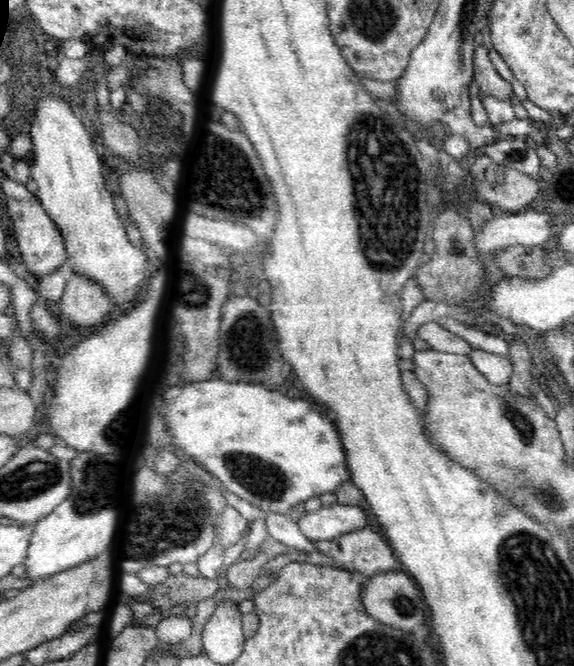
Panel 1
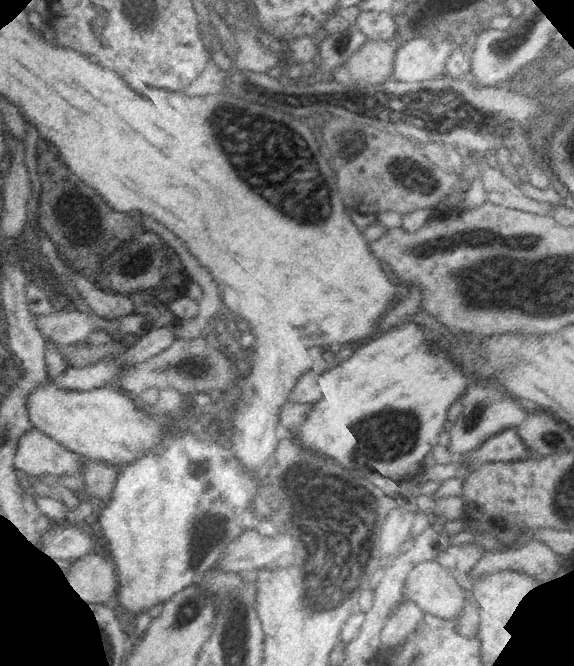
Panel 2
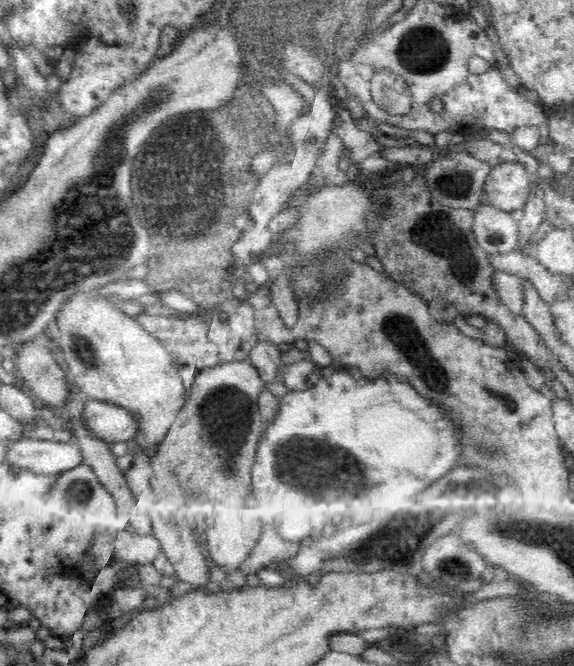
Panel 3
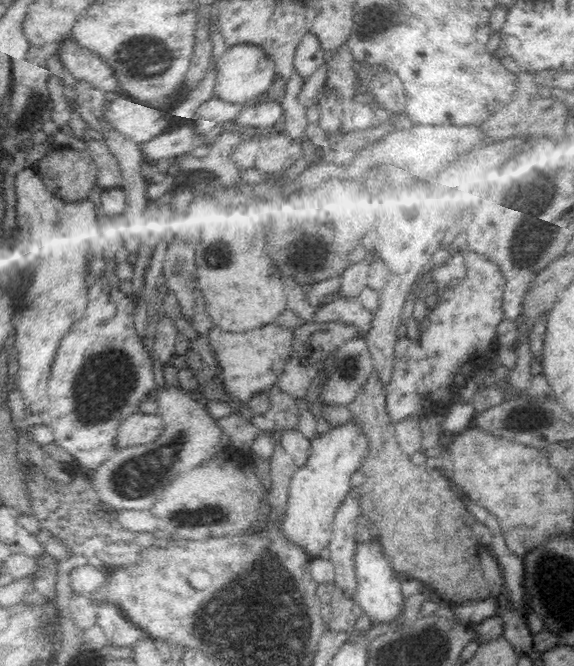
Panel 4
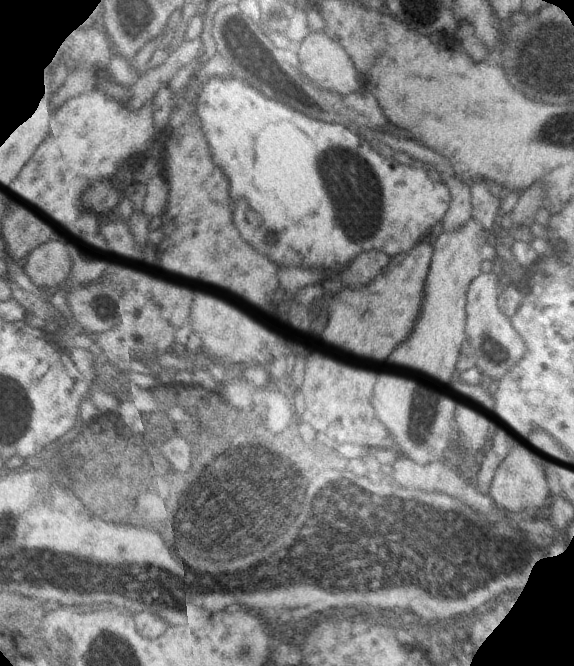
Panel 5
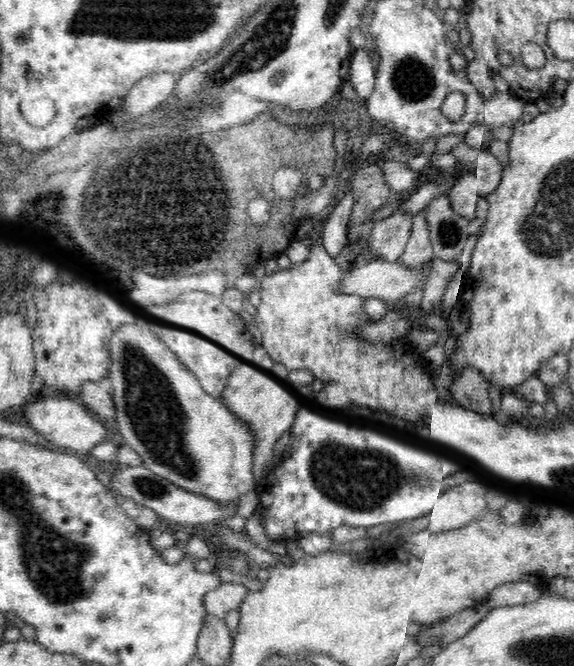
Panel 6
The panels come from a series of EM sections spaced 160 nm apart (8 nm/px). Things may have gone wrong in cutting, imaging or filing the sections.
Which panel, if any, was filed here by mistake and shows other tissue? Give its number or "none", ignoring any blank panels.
4

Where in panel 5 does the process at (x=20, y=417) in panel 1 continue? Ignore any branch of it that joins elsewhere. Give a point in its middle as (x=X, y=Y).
(x=518, y=480)

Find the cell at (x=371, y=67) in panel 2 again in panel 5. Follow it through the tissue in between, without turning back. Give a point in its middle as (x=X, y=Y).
(x=46, y=265)

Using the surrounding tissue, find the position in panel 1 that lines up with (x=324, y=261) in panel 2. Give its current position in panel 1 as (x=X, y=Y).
(x=344, y=309)

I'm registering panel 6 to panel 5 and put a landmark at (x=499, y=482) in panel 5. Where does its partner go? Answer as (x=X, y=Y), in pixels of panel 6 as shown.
(x=15, y=347)

